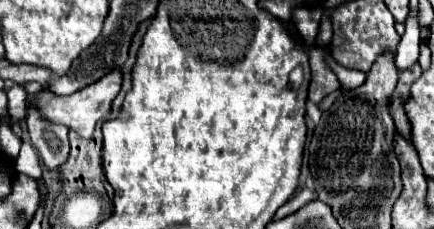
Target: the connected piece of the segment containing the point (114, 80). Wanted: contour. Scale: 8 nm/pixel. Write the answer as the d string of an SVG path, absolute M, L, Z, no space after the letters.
M114 69L106 77L94 81L92 85L86 85L84 89L80 89L72 95L56 95L48 87L42 87L38 93L26 97L26 109L36 109L40 113L40 117L46 117L50 123L62 123L62 125L74 129L80 137L92 137L96 123L102 117L108 117L110 105L112 105L114 97L118 95L120 85L122 85L122 75L118 69Z

